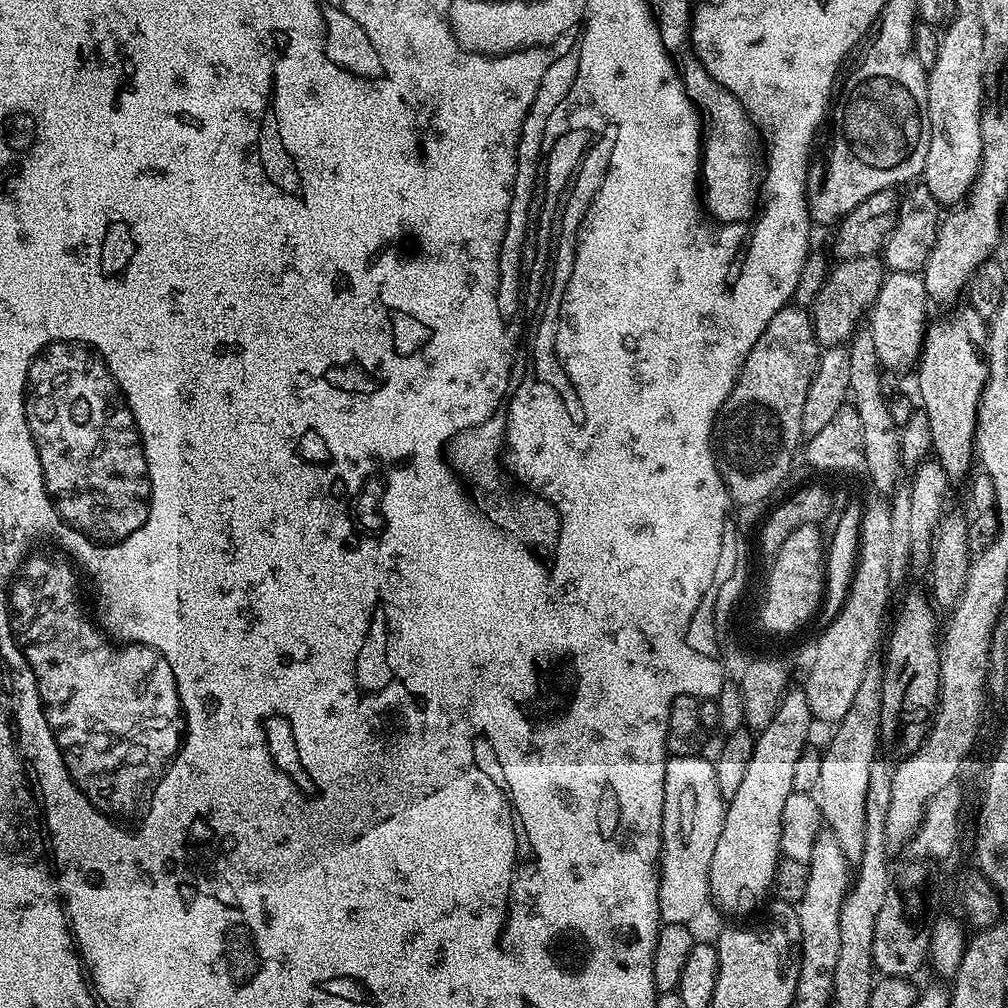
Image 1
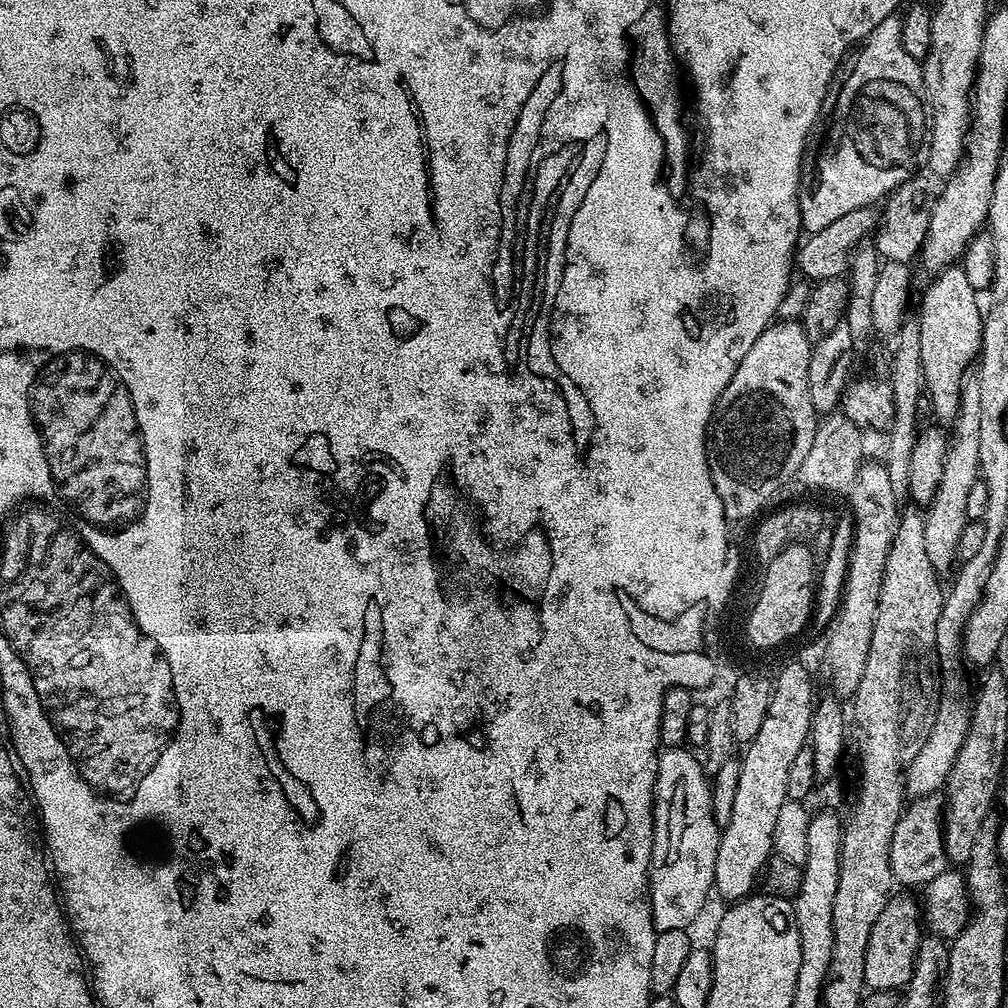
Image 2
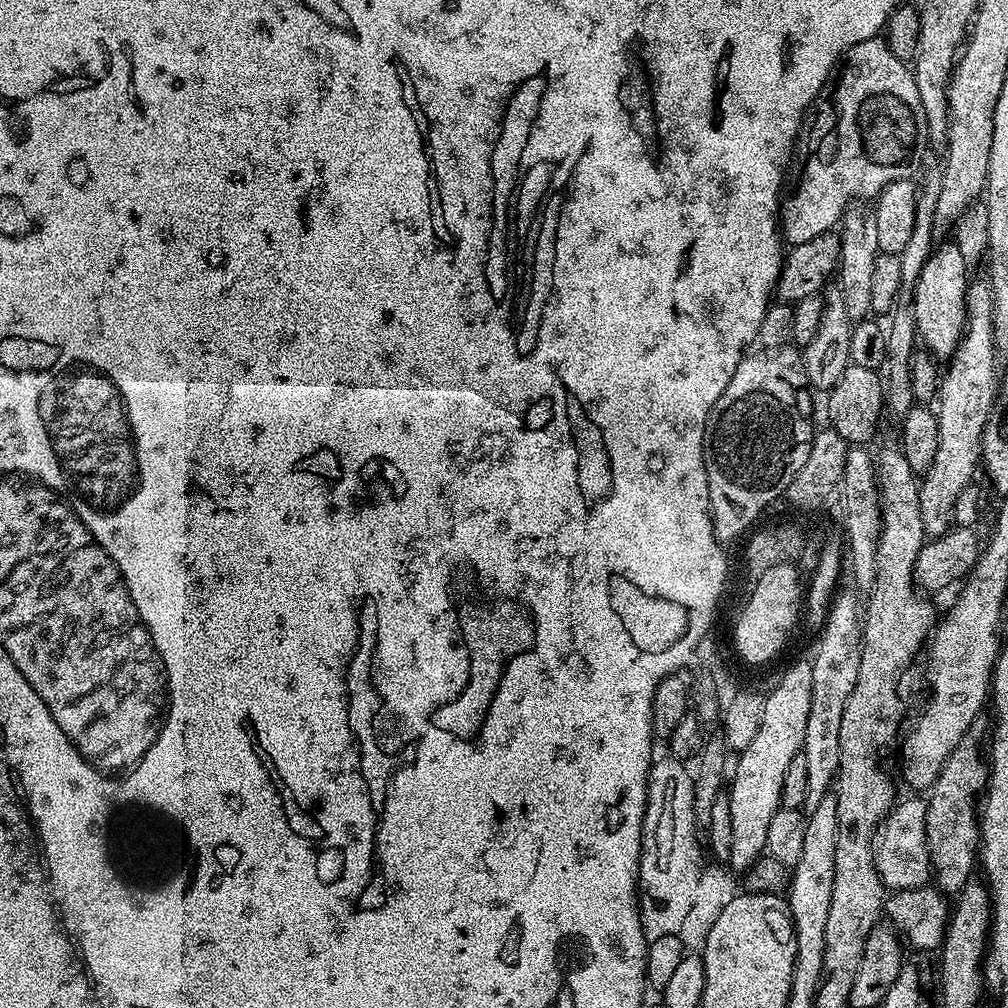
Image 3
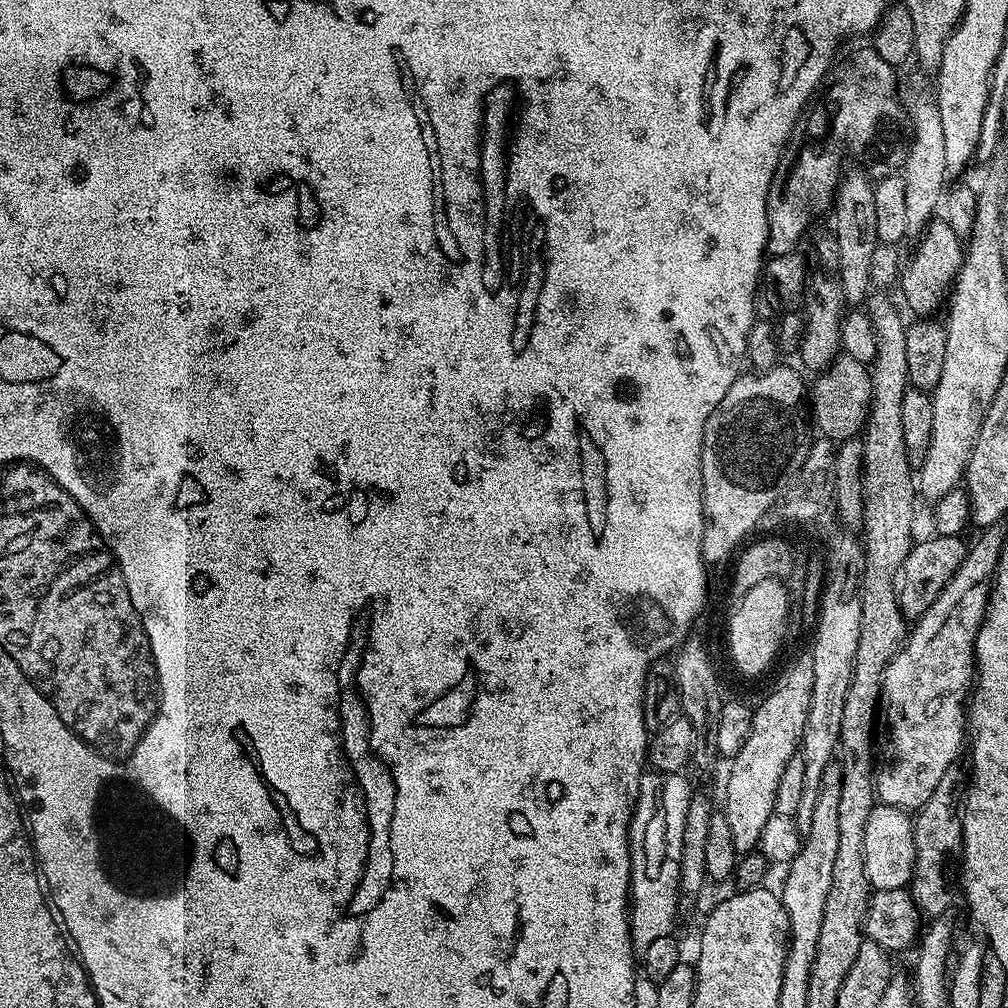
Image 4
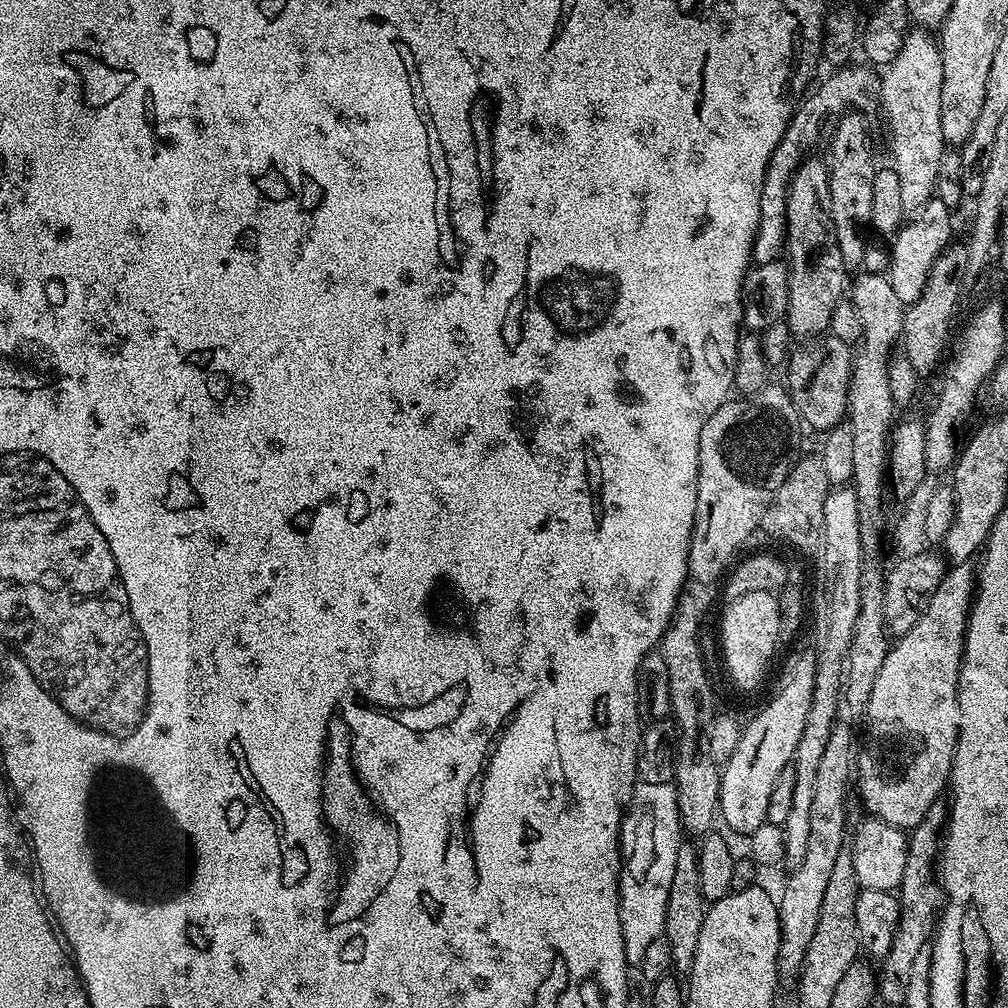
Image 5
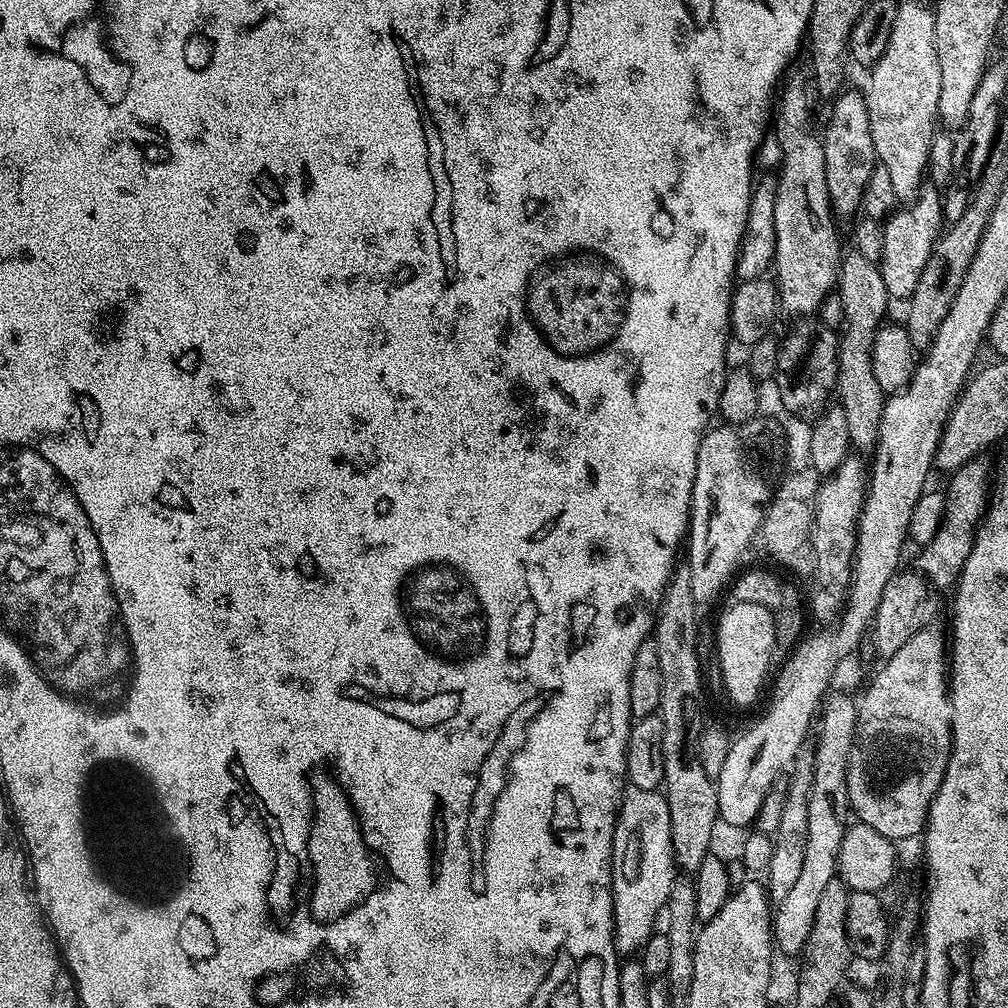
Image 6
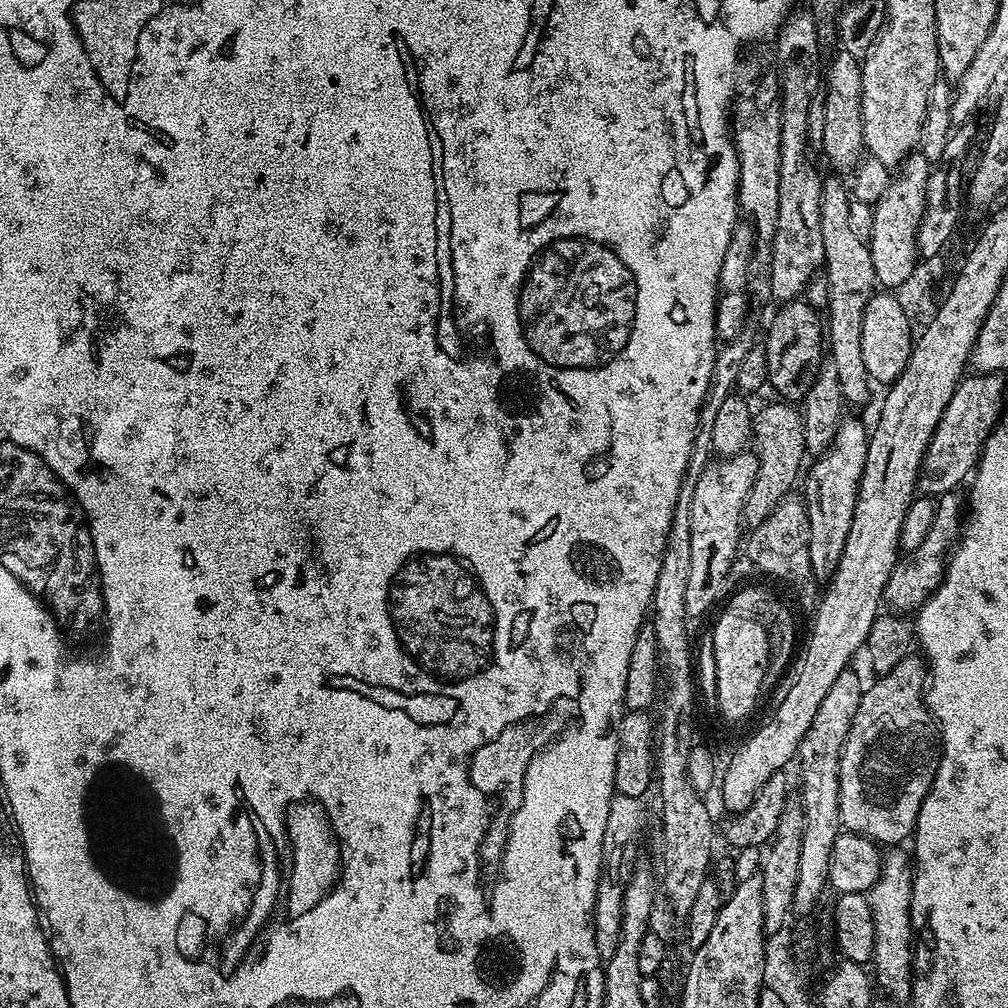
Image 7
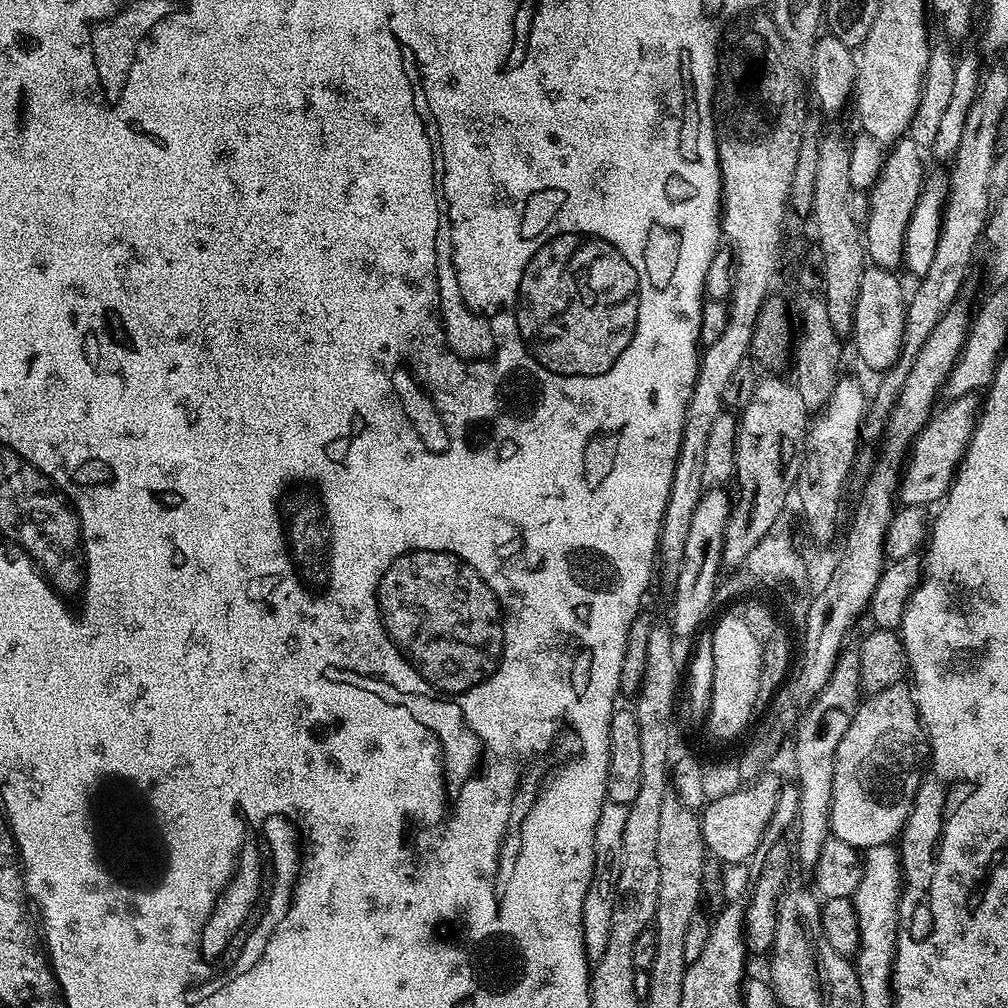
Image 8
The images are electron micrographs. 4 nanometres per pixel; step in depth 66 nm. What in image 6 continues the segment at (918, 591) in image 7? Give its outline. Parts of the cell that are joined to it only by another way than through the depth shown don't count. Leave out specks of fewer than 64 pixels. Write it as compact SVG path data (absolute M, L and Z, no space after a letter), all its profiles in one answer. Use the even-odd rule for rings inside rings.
M975 458L947 477L948 488L943 489L946 510L942 518L942 526L938 526L938 534L930 538L930 542L919 549L916 556L915 571L928 581L933 589L951 589L960 578L960 572L966 566L966 558L970 558L970 550L976 541L976 530L980 526L984 513L990 503L990 485L994 480L994 472L988 469L984 458Z

